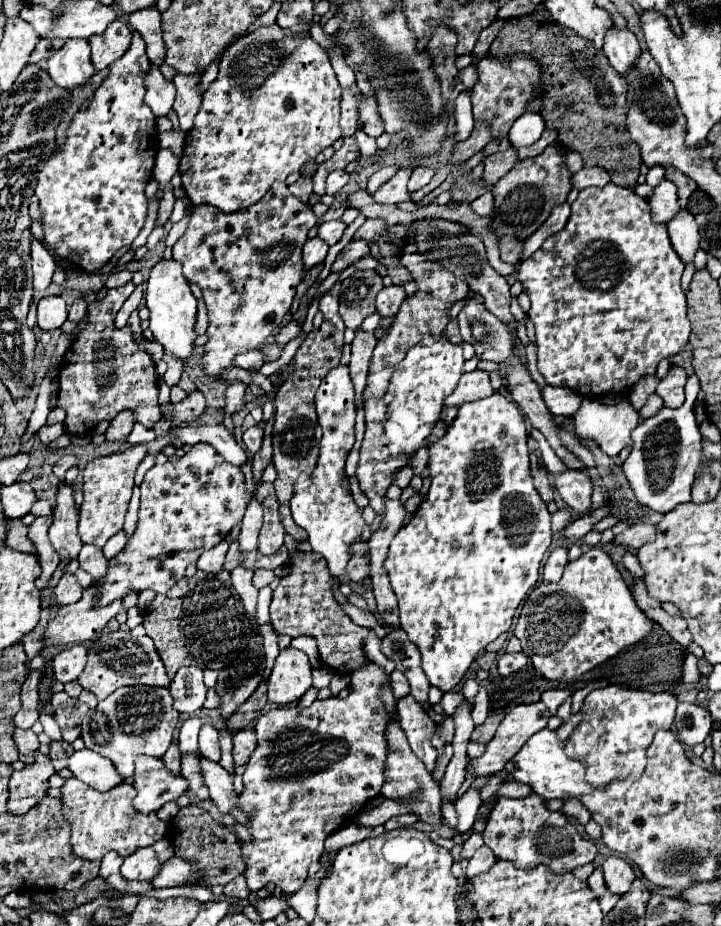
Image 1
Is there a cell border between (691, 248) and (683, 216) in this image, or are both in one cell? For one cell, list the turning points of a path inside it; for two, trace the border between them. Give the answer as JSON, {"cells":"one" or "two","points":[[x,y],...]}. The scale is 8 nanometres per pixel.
{"cells":"one","points":[[688,232]]}

